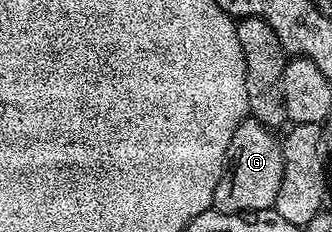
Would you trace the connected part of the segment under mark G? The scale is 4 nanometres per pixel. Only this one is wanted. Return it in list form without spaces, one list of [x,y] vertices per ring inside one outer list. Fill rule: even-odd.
[[[248,118],[241,121],[231,143],[229,163],[215,191],[214,207],[220,212],[236,214],[254,214],[274,209],[284,170],[280,137],[257,120]]]

